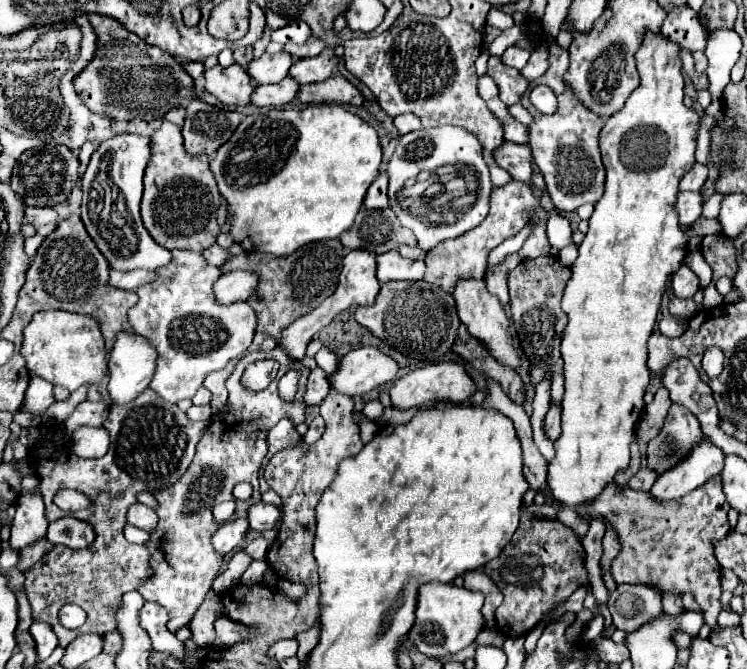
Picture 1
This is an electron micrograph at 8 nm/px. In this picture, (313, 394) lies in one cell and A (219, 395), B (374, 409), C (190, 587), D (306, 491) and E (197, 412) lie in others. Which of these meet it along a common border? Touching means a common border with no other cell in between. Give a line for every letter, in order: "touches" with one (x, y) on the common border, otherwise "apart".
A: apart
B: apart
C: touches (306, 390)
D: touches (328, 383)
E: apart

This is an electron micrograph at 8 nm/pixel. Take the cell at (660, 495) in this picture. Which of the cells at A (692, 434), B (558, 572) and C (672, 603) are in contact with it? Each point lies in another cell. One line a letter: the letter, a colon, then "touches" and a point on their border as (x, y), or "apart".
A: touches (685, 459)
B: apart
C: apart

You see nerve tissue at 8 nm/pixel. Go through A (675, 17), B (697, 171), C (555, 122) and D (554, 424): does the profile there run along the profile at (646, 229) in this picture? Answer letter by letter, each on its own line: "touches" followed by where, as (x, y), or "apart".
A: touches (671, 39)
B: touches (683, 175)
C: touches (602, 162)
D: touches (560, 425)

